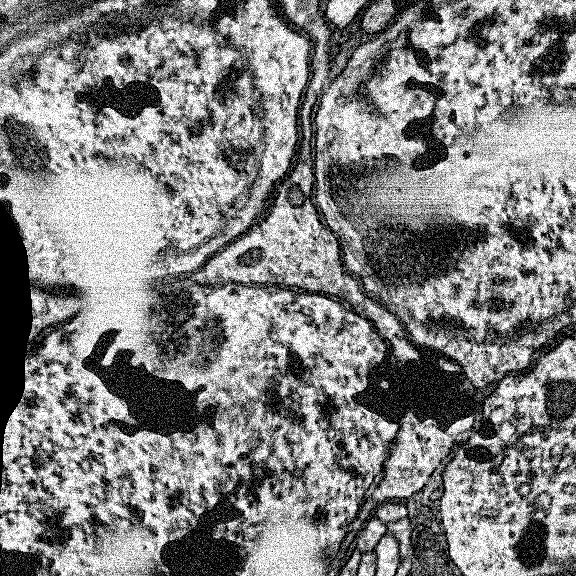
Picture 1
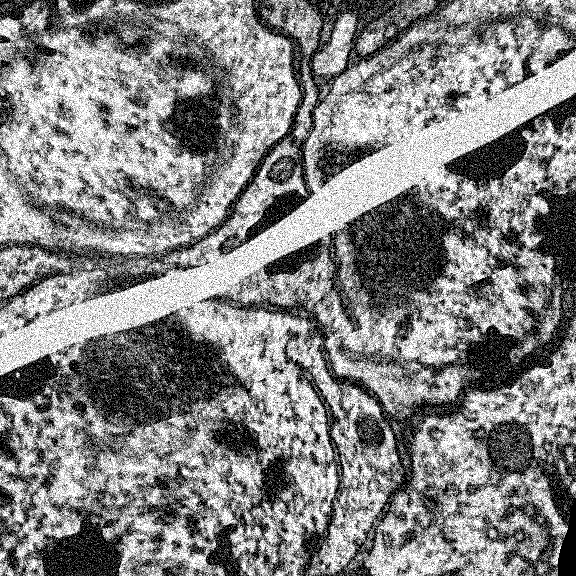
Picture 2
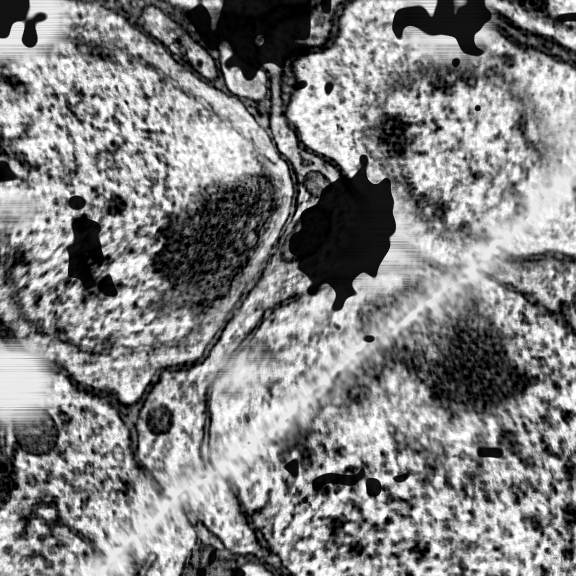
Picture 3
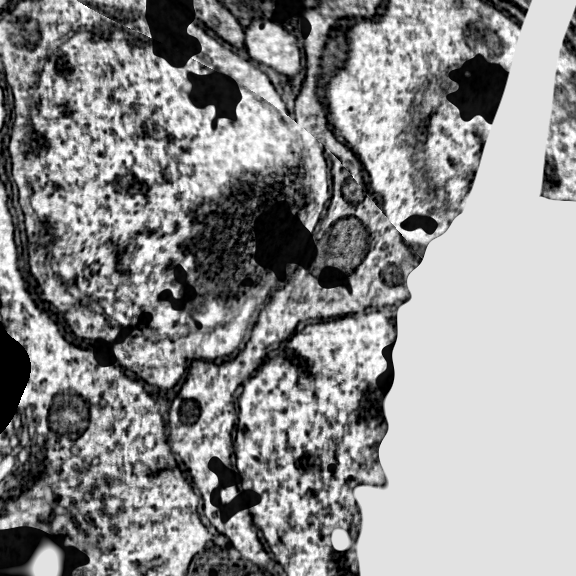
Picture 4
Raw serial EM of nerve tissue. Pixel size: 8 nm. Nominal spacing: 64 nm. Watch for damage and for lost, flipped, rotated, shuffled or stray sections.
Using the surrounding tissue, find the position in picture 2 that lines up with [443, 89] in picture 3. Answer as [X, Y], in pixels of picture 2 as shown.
[125, 55]

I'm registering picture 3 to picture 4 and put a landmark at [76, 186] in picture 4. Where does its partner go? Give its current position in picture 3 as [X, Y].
[55, 208]

